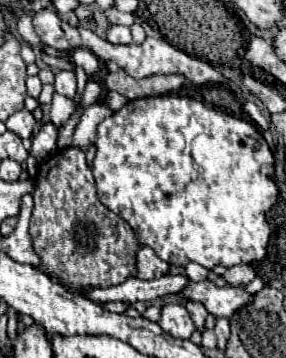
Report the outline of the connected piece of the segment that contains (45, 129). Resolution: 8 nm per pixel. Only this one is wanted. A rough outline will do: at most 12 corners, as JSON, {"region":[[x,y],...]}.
{"region":[[43,122],[31,148],[37,162],[57,150],[59,128]]}

